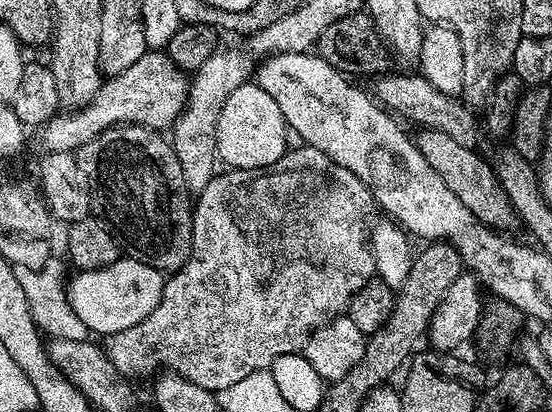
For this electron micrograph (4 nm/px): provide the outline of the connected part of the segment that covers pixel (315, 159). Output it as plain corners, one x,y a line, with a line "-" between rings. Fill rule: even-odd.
299,145
296,151
295,148
288,149
276,163
268,167
258,167
248,171
227,169
224,172
224,175
223,172
217,173
211,178
209,185
205,185
205,189
198,192
194,200
191,252
183,267
164,282
157,309
153,309
153,313
149,313
145,321
137,321
137,325
129,329
121,329
117,333
106,336
105,350
109,361
113,361
115,368
132,381
138,381
142,375
154,376
164,371
185,377
193,381
193,385
201,385
201,389
206,391
217,393
221,389
229,389
229,385
237,385
237,381
249,377
249,373
268,370
277,357
302,352
312,331
316,327
324,326
332,317
342,316
355,294
370,279
376,278
375,258
371,252
369,238
369,218
367,219
367,214
370,213
371,207
373,208
371,191
363,184
361,177
349,173
345,165
337,165
337,161
325,157
325,153
317,149

